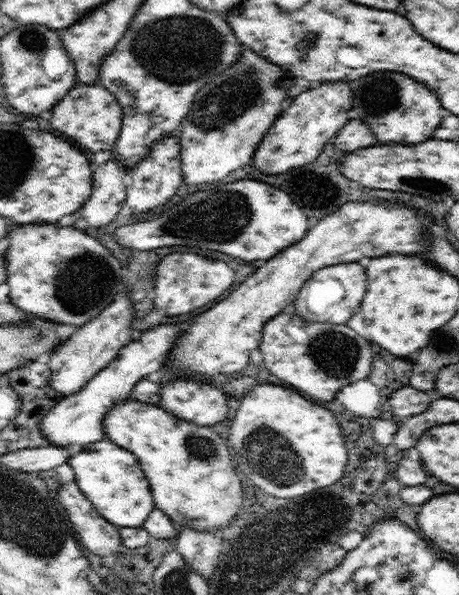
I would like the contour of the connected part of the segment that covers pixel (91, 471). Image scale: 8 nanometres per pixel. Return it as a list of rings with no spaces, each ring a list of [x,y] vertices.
[[[107,439],[91,443],[84,450],[67,461],[75,472],[75,482],[80,490],[86,494],[86,498],[96,506],[96,510],[115,527],[139,527],[146,522],[148,514],[154,510],[152,492],[148,486],[148,480],[128,450],[122,450],[120,446]]]

